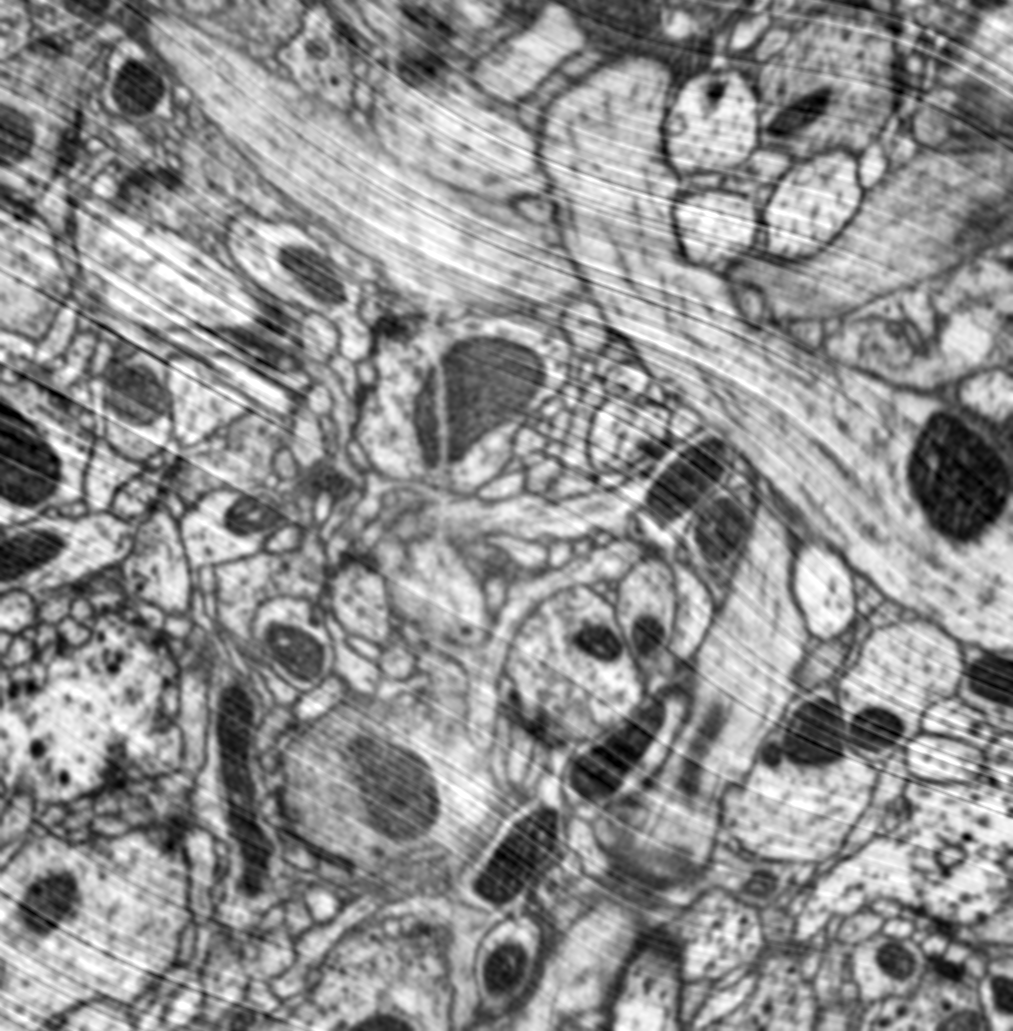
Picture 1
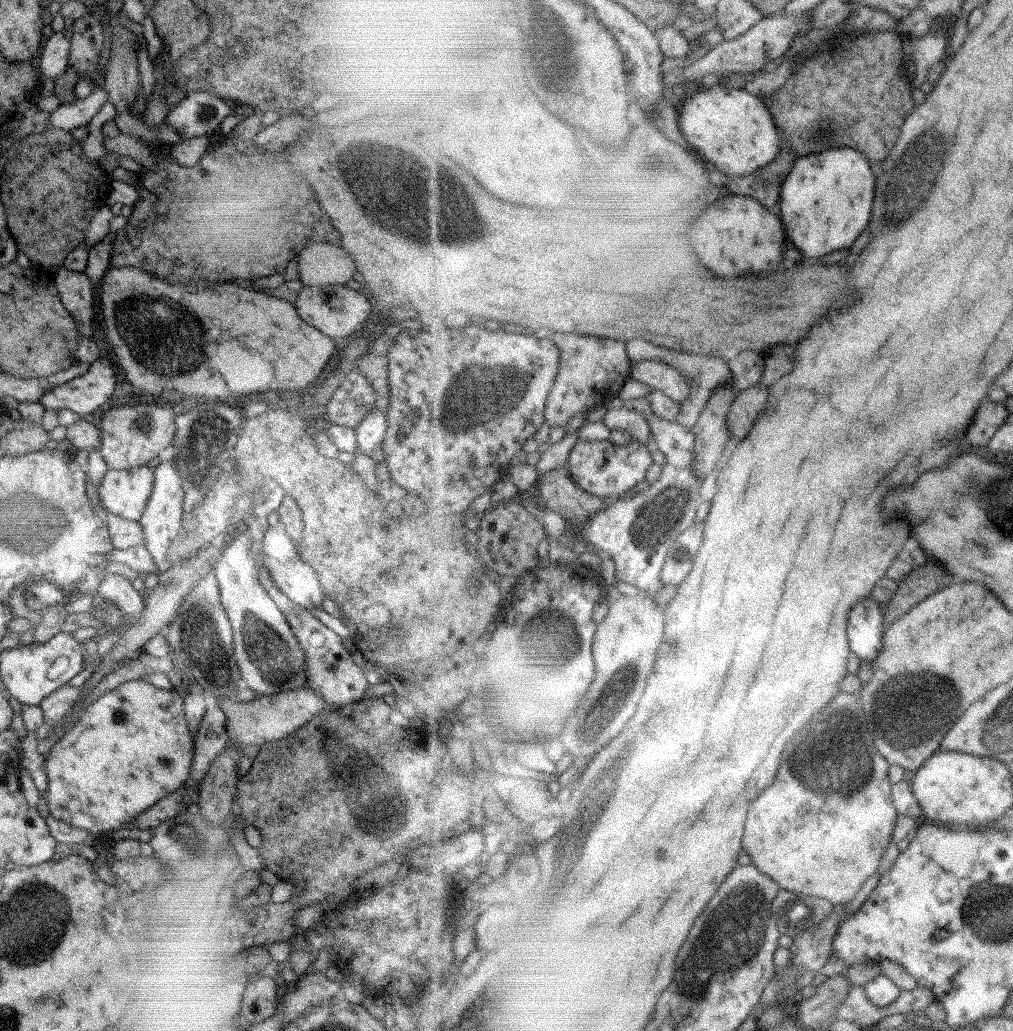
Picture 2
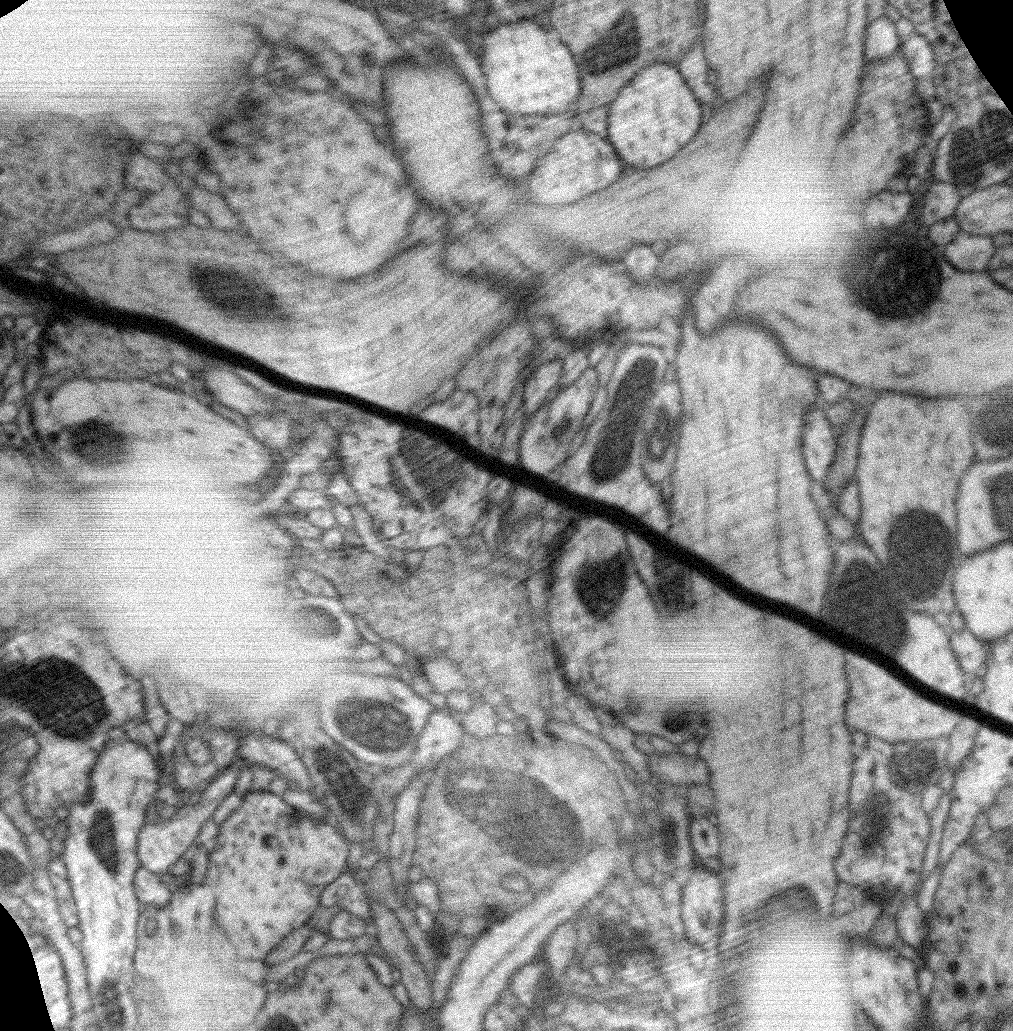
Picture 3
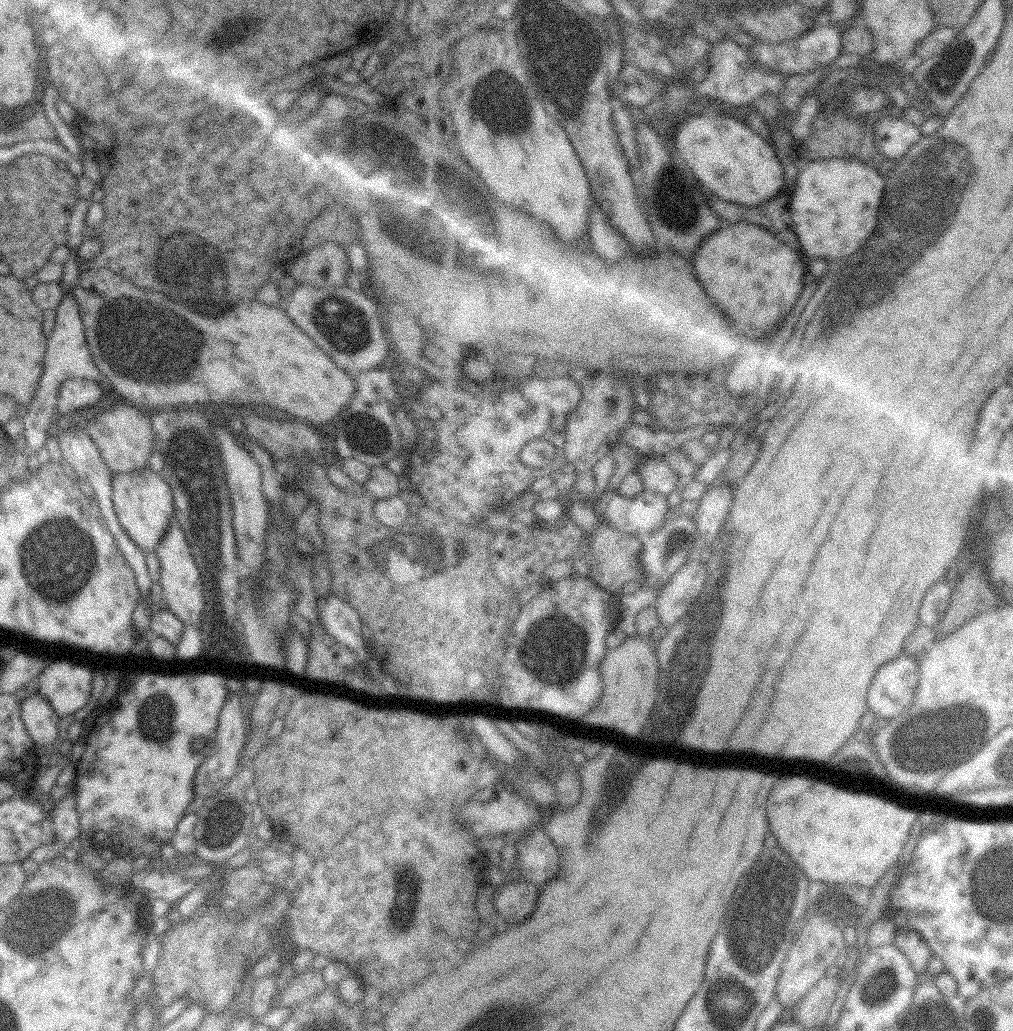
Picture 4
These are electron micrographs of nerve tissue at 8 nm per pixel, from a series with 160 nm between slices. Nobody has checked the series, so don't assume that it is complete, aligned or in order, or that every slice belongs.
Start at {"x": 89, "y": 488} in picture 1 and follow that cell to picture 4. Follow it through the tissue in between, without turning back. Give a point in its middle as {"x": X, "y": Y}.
{"x": 140, "y": 508}

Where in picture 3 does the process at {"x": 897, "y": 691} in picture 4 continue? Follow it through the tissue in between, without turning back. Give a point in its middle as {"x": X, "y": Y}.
{"x": 820, "y": 442}

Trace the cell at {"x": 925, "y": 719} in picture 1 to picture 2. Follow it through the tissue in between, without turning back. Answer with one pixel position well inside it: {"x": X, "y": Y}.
{"x": 1012, "y": 719}

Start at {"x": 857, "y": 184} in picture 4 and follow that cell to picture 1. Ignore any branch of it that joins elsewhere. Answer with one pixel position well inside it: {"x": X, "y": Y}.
{"x": 812, "y": 203}

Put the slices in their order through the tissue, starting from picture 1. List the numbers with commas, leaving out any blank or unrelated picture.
1, 3, 2, 4

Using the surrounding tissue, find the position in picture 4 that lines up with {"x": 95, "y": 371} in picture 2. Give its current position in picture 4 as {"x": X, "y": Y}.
{"x": 72, "y": 366}

